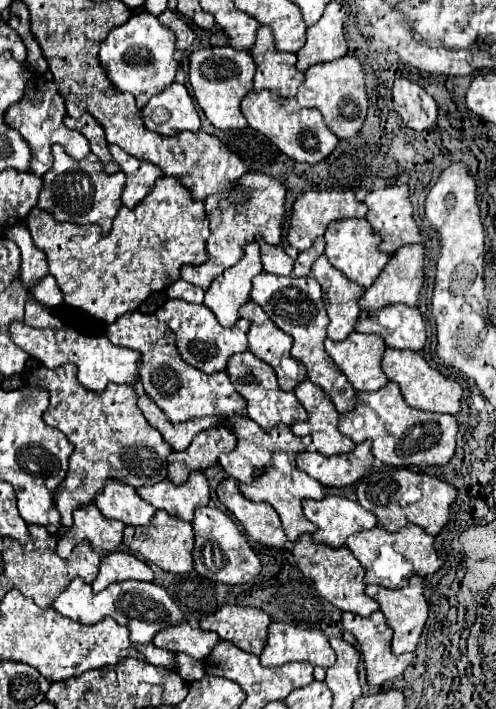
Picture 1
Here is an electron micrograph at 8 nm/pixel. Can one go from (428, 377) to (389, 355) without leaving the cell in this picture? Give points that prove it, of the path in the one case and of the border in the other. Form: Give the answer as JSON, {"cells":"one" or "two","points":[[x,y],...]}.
{"cells":"one","points":[[426,378],[401,364]]}

